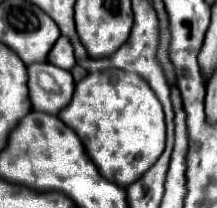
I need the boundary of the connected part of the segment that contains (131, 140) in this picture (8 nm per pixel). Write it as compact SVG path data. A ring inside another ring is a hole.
M96 70L86 74L74 86L70 104L58 116L80 136L100 174L122 188L138 180L164 152L166 126L162 104L146 80L134 72Z

